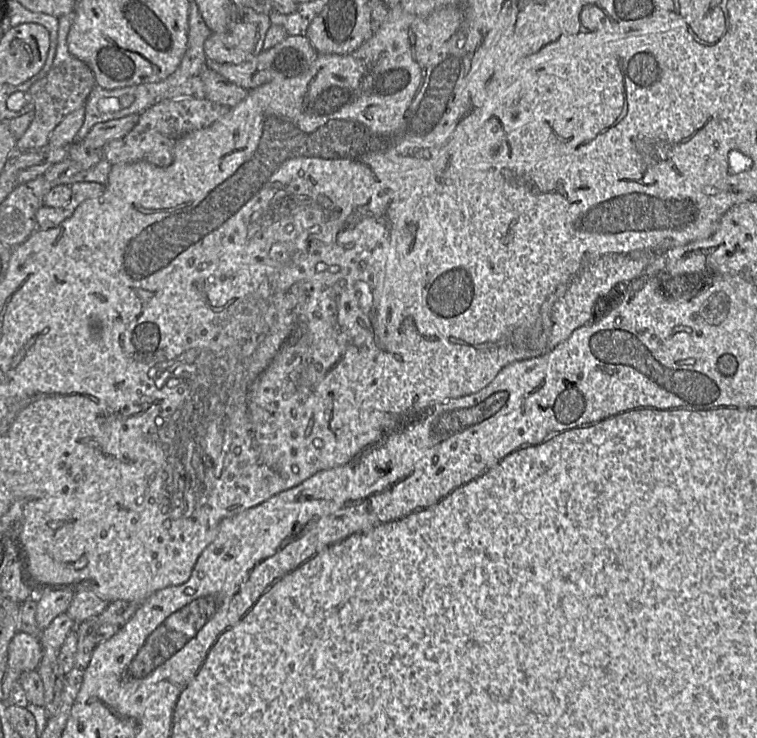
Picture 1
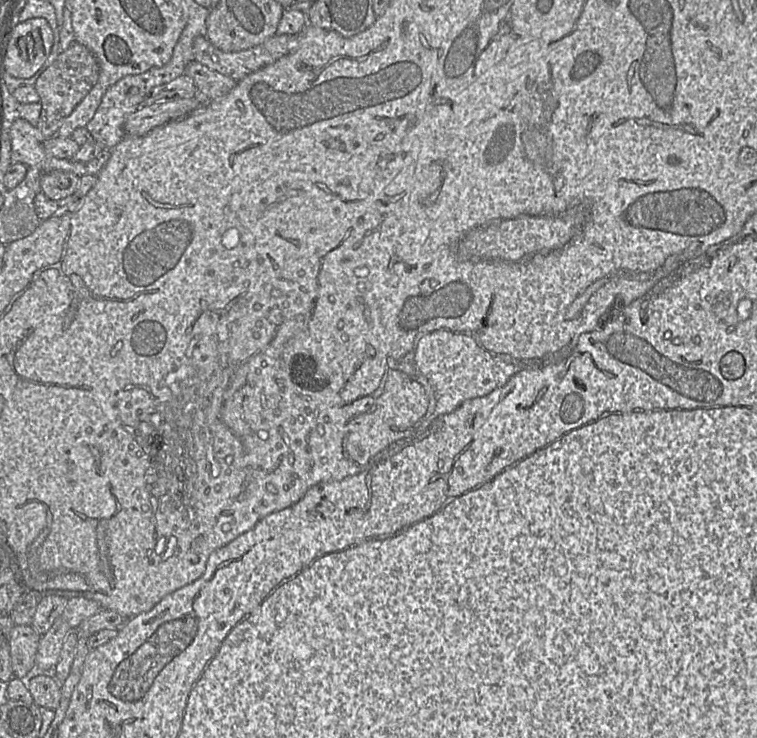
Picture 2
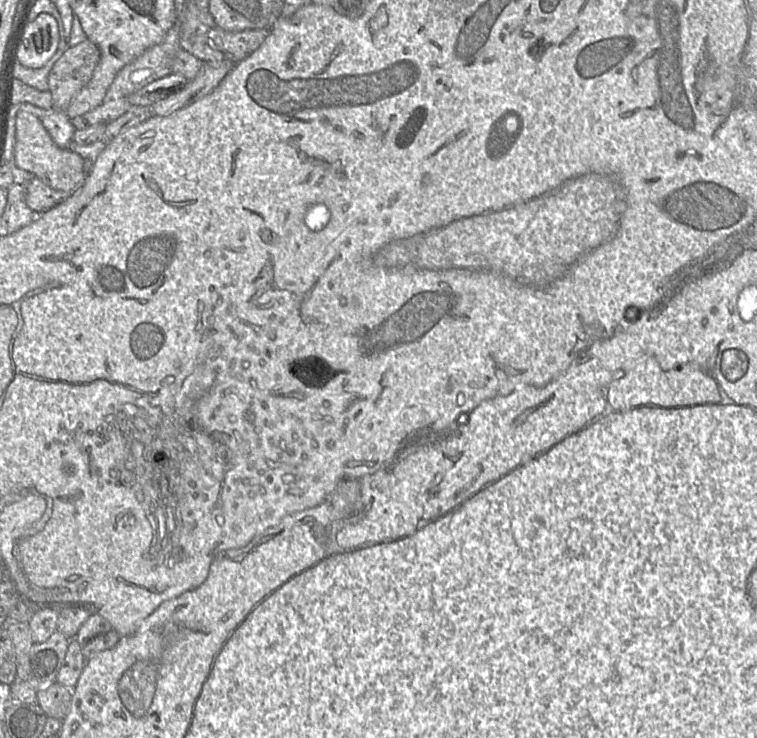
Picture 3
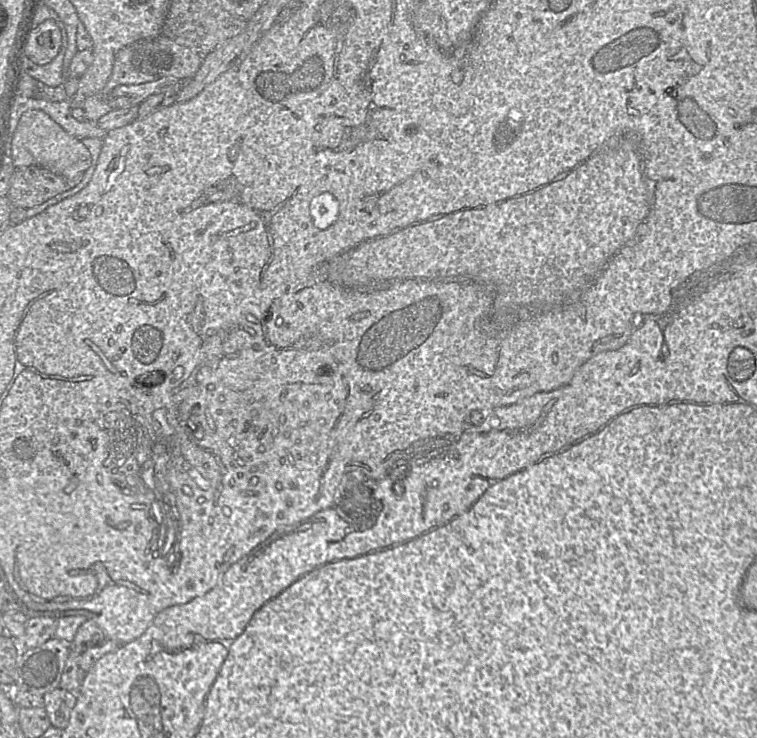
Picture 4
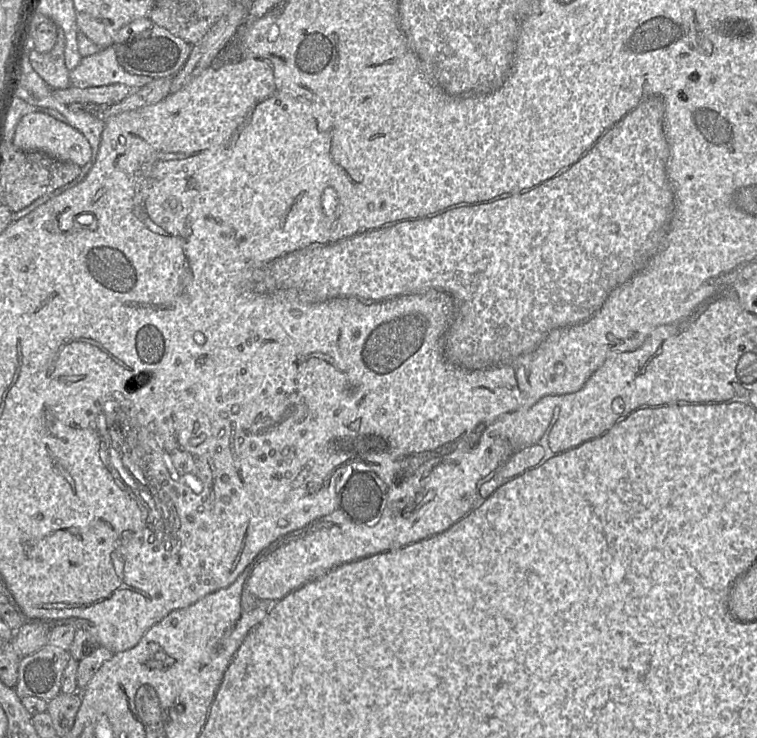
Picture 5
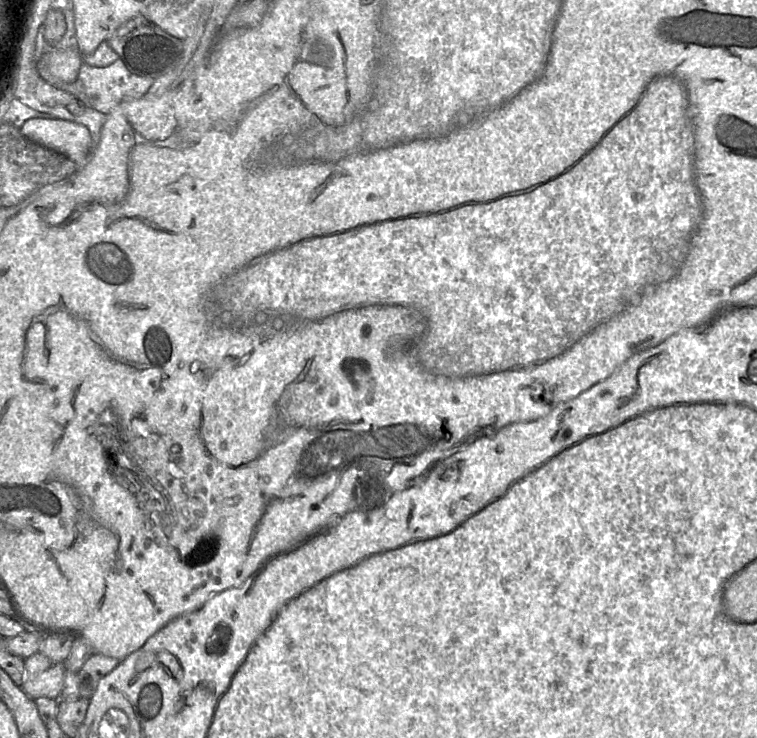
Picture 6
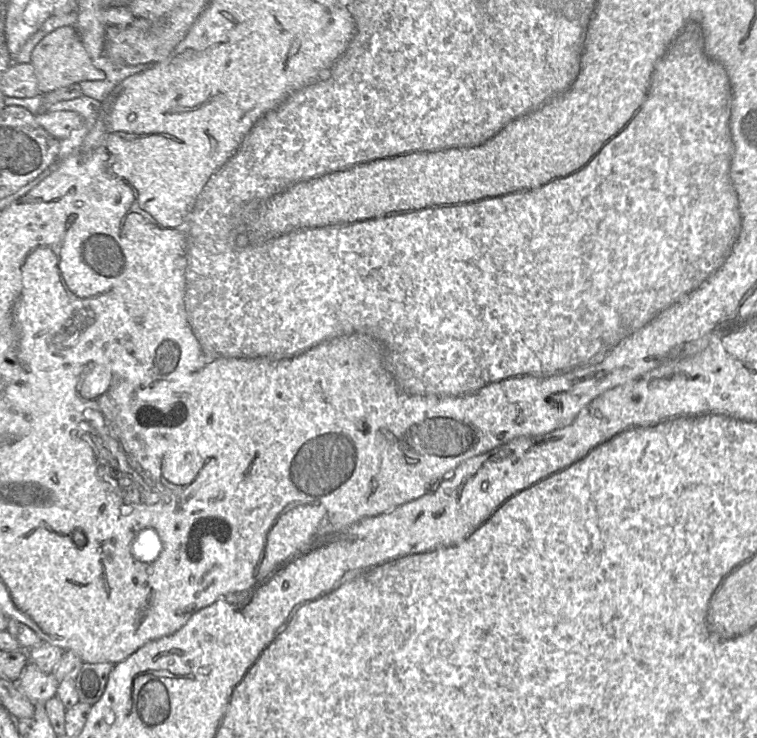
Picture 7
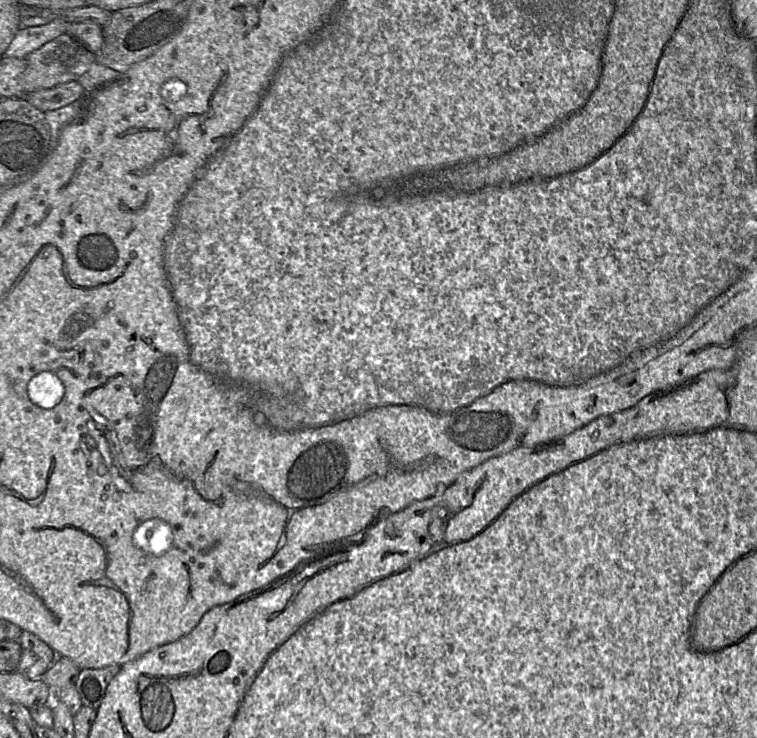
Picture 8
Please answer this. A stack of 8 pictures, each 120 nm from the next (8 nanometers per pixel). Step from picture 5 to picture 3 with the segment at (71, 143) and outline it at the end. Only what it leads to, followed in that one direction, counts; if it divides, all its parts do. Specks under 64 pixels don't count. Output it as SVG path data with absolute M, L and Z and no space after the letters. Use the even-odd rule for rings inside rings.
M20 111L16 116L14 155L18 168L30 172L55 190L78 190L87 177L85 160L79 154L57 146L42 122L29 112Z

